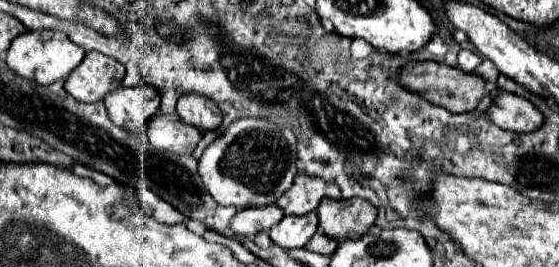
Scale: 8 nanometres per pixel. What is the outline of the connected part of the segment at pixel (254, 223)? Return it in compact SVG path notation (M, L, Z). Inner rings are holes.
M277 204L253 208L253 210L239 210L231 218L231 230L237 236L255 236L257 232L267 232L281 218L283 218L283 210Z

